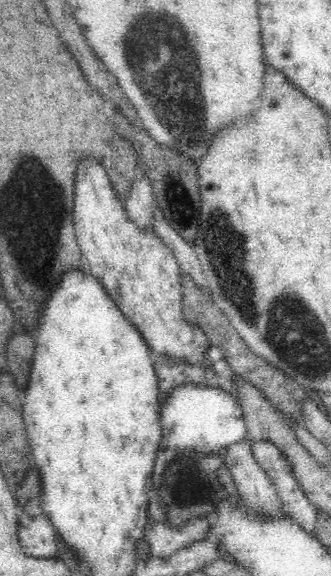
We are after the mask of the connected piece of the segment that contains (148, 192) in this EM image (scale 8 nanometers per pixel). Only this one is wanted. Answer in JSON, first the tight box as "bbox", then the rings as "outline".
{"bbox":[124,170,156,231],"outline":[[[136,170],[136,181],[133,182],[124,203],[127,217],[134,225],[138,225],[142,231],[155,230],[153,224],[156,201],[153,186],[150,179],[146,175],[141,175],[139,170]]]}

